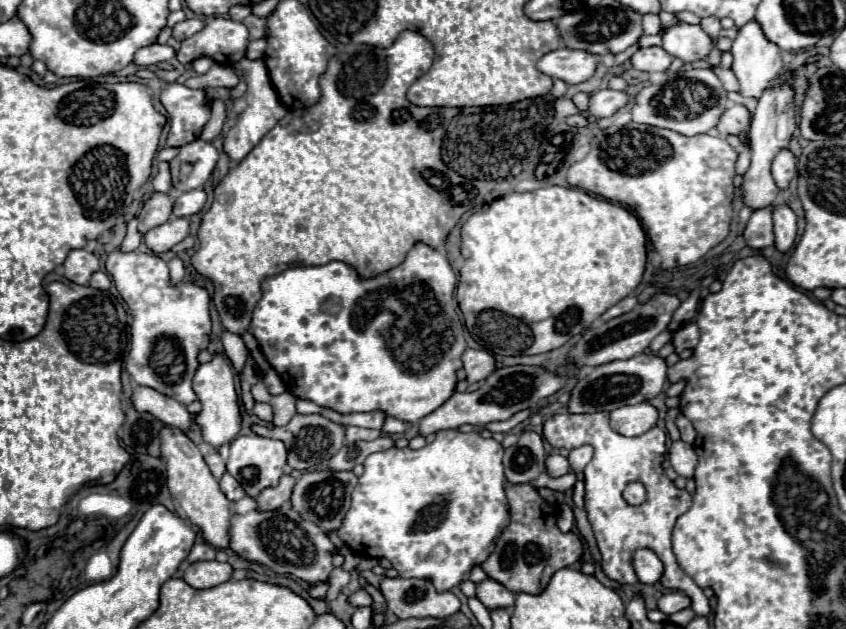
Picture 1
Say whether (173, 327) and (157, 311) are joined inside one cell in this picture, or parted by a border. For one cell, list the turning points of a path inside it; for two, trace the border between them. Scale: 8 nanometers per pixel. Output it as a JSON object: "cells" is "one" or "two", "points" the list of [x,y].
{"cells":"one","points":[[164,318]]}

